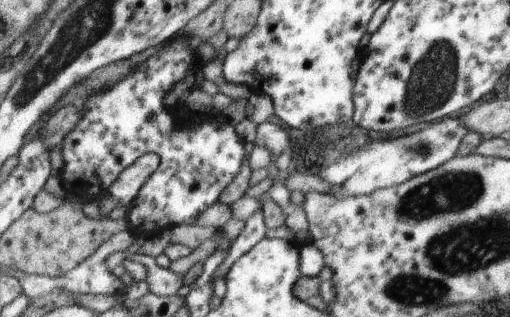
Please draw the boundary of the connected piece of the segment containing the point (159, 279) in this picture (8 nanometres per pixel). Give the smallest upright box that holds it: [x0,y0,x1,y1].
[126,254,183,296]

